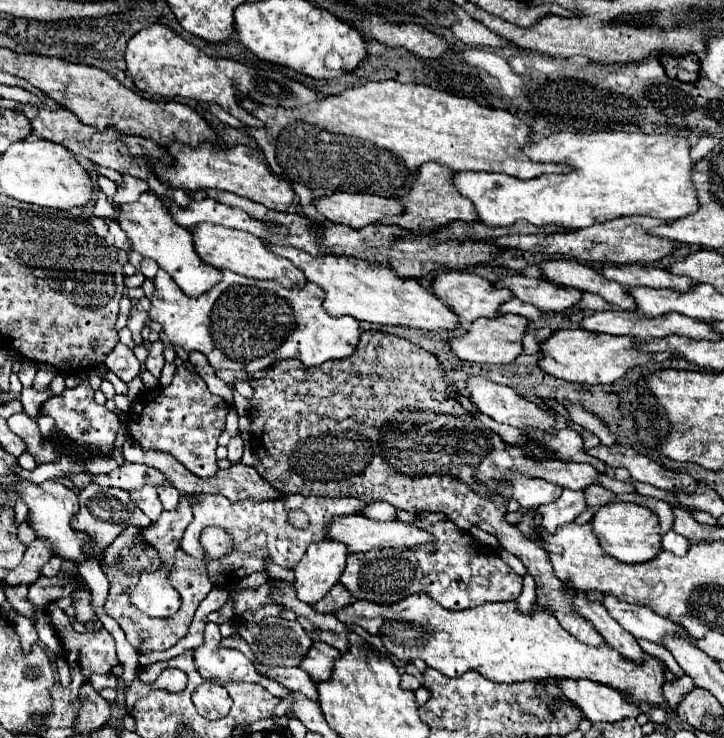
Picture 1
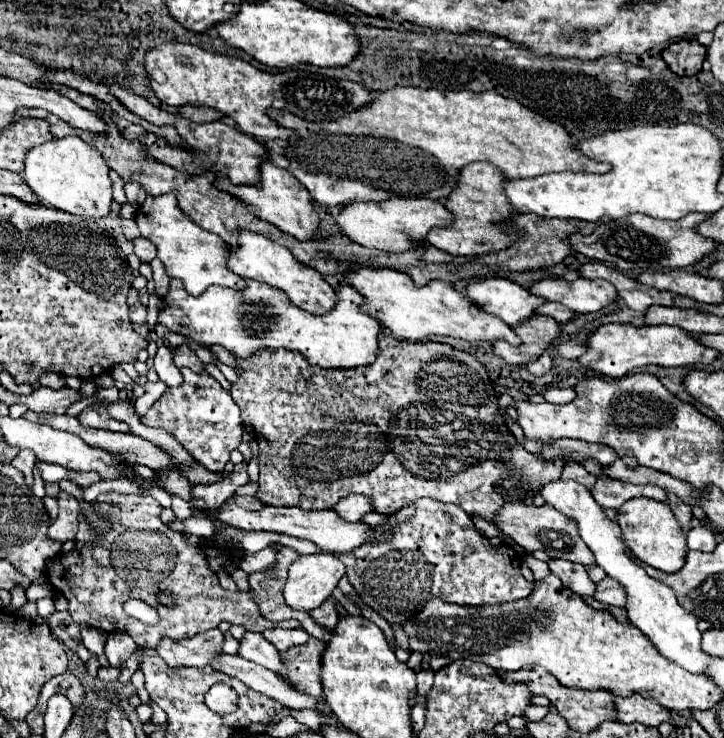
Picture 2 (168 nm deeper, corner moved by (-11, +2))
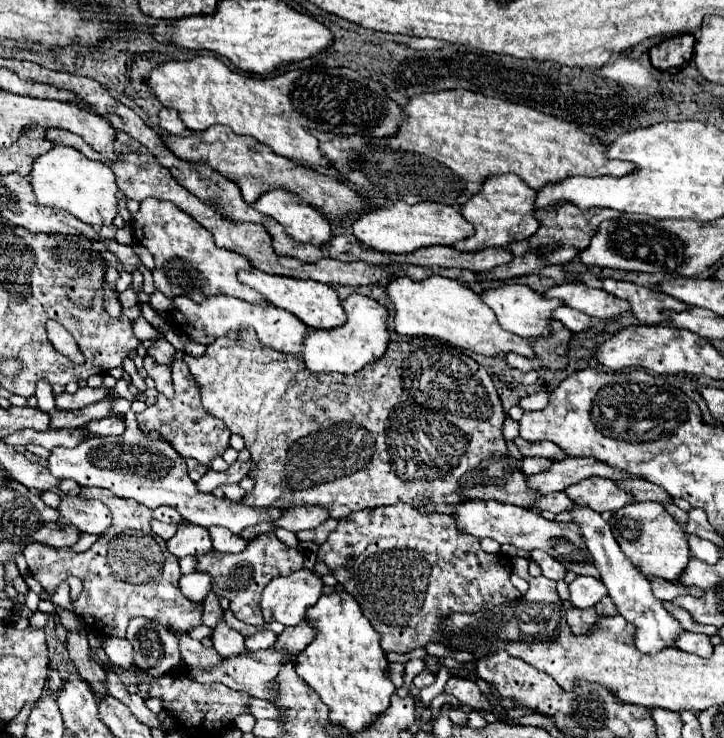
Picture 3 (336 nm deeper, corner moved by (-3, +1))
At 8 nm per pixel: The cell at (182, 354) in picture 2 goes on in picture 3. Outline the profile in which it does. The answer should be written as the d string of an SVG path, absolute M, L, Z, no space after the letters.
M157 339L155 345L147 347L147 355L155 357L155 361L161 365L169 365L175 359L175 347L167 339Z

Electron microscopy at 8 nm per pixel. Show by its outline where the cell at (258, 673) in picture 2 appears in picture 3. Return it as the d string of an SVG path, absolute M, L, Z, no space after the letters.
M177 633L177 635L181 637L179 649L181 649L181 655L183 655L183 661L189 667L209 669L209 667L215 667L223 661L223 657L213 647L205 647L201 641L191 639L187 633Z

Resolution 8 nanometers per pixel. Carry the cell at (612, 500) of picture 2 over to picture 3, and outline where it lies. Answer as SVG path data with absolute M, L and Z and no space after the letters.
M591 477L583 479L571 487L565 489L567 497L575 503L587 505L599 513L603 511L617 511L631 503L631 493L623 491L617 481L603 479L603 477Z

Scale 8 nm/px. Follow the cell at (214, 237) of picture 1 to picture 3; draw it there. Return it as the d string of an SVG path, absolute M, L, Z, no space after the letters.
M259 269L253 271L239 271L237 279L251 287L257 289L267 301L271 301L273 305L293 313L295 317L299 317L305 325L313 327L313 329L333 329L345 323L345 311L339 303L337 291L325 283L317 283L317 281L301 281L301 279L293 279L293 277L281 277L281 275L271 275L271 273L263 273Z

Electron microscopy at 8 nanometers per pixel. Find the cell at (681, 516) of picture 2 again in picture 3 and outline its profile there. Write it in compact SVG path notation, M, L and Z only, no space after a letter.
M631 479L631 481L619 481L619 487L633 493L635 501L657 501L657 503L669 503L673 497L667 497L667 491L657 487L651 481L645 479Z

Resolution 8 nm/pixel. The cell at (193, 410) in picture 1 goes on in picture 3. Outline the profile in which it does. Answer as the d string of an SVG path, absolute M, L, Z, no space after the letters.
M177 359L171 363L171 371L175 383L175 397L167 399L165 395L159 395L153 405L149 405L143 413L137 413L139 429L159 431L181 457L193 457L201 465L209 465L215 457L223 455L225 449L229 447L231 431L225 427L221 419L215 419L213 415L207 415L207 411L203 411L199 399L199 385L195 383L195 379L191 379L191 371L187 363L183 359Z

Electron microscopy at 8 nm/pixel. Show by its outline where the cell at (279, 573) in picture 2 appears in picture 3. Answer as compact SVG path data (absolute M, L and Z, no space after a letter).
M263 533L255 537L245 551L235 553L235 555L223 555L223 553L213 553L213 555L199 555L197 557L199 567L197 571L207 571L213 577L213 591L219 597L227 597L231 601L231 611L235 613L237 619L249 625L263 627L265 619L259 607L259 595L263 593L265 585L271 581L271 575L289 575L295 569L303 567L303 555L297 549L287 547L281 543L275 533Z

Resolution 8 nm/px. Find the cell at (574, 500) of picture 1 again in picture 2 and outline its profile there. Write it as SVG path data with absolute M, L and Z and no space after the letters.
M523 502L505 504L503 510L499 510L495 514L493 524L499 528L501 534L509 536L513 542L517 542L529 554L535 552L535 550L543 550L551 558L571 560L571 562L579 562L583 566L595 564L595 558L593 558L591 550L587 550L585 542L579 538L579 534L575 530L575 522L571 522L565 514L561 514L559 510L555 510L549 504L539 506L539 508L537 506L525 506Z

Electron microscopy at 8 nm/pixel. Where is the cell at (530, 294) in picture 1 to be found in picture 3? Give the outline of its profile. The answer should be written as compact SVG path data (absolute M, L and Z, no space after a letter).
M563 283L549 287L543 297L551 299L557 297L565 305L583 311L589 317L599 317L599 319L611 319L623 311L627 311L627 303L621 301L619 297L603 291L603 289L593 289L583 283Z

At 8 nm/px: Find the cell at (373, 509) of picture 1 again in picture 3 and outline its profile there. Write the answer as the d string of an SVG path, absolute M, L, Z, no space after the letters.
M293 507L275 525L297 533L303 529L315 529L327 519L329 519L327 507Z

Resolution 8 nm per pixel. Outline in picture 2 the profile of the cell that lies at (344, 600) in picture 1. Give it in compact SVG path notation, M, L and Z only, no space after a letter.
M327 598L319 608L311 610L309 614L311 614L311 618L313 618L321 628L325 628L325 630L329 630L329 632L331 632L331 630L337 626L337 622L339 622L339 614L337 614L335 600L333 600L333 598Z

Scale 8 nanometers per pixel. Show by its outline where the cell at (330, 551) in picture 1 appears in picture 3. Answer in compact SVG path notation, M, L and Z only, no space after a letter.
M305 567L291 575L277 577L263 591L263 617L267 623L273 619L283 625L297 625L307 609L317 603L321 593L323 579Z

